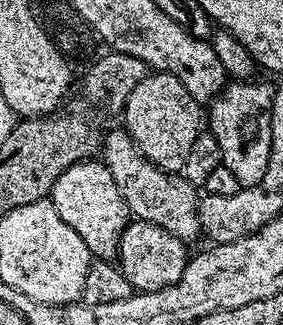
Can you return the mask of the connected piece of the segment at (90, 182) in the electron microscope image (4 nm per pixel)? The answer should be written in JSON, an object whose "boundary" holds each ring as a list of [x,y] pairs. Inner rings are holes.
{"boundary":[[[104,161],[76,162],[67,168],[67,172],[55,180],[51,200],[59,216],[63,216],[63,220],[71,224],[79,236],[83,236],[83,244],[87,244],[94,259],[117,258],[117,245],[121,242],[121,233],[131,221],[131,215]]]}

